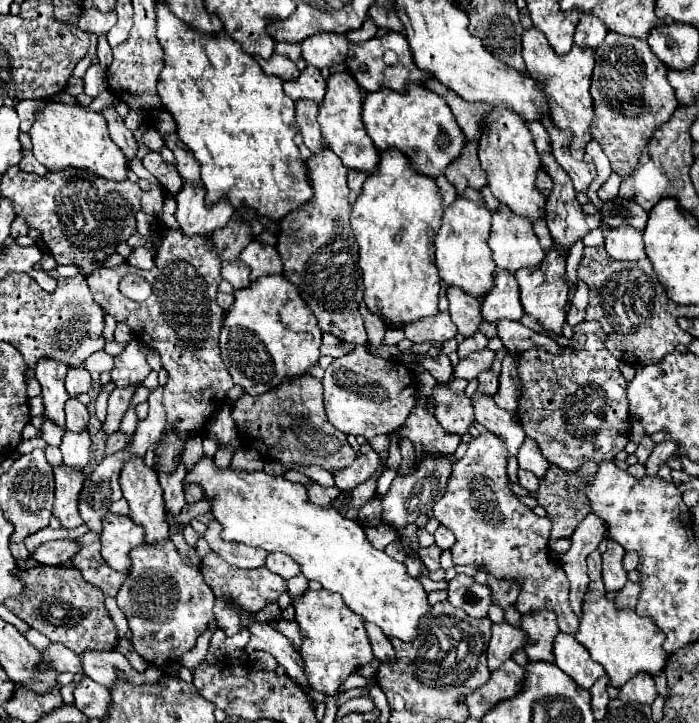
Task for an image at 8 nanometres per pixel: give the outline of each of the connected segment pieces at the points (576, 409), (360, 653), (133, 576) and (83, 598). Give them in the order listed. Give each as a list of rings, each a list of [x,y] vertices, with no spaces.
[[[584,321],[584,323],[578,323],[574,327],[574,337],[572,337],[572,345],[564,349],[564,355],[560,357],[554,357],[552,353],[544,351],[544,349],[528,349],[524,351],[522,355],[518,355],[518,379],[522,383],[522,393],[520,393],[520,399],[518,399],[518,417],[522,421],[522,427],[526,431],[528,437],[532,437],[538,445],[540,445],[540,451],[542,455],[556,467],[560,469],[566,469],[570,473],[576,473],[586,461],[594,461],[594,463],[602,463],[602,461],[614,461],[614,457],[624,451],[626,443],[628,443],[628,429],[630,429],[630,415],[628,415],[628,399],[626,399],[626,379],[624,375],[620,373],[620,361],[616,357],[612,357],[612,353],[606,349],[606,333],[604,329],[600,329],[598,323],[590,323],[590,321]]]
[[[308,589],[300,599],[294,601],[294,609],[296,609],[296,623],[304,633],[300,657],[304,661],[306,679],[314,689],[320,689],[326,697],[336,695],[342,681],[348,675],[374,661],[364,621],[354,611],[346,609],[342,597],[326,593],[326,589],[320,591]]]
[[[172,541],[166,545],[146,545],[134,549],[132,571],[116,595],[118,607],[128,617],[134,651],[154,667],[178,661],[196,645],[196,639],[214,619],[214,593],[204,583],[200,569],[190,569],[180,561]]]
[[[38,565],[20,571],[20,577],[26,583],[26,593],[22,593],[22,599],[6,601],[6,607],[32,629],[40,631],[54,643],[62,643],[74,653],[84,653],[88,649],[112,651],[118,645],[116,627],[104,607],[102,591],[84,581],[76,567]]]

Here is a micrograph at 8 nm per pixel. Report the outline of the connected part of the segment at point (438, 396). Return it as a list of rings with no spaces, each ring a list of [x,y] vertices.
[[[438,385],[438,387],[434,389],[434,393],[432,393],[432,399],[434,399],[434,407],[436,407],[434,417],[436,417],[436,421],[442,425],[442,429],[444,429],[446,433],[464,435],[464,433],[472,431],[474,421],[476,421],[476,419],[474,419],[474,407],[472,407],[472,401],[464,395],[464,391],[462,391],[462,393],[452,393],[452,391],[448,389],[448,385]]]

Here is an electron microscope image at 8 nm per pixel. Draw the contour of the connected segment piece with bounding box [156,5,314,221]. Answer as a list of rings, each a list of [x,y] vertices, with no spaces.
[[[166,5],[156,7],[156,27],[166,57],[166,65],[158,81],[158,93],[178,123],[176,133],[180,141],[200,163],[202,183],[206,187],[206,205],[214,207],[226,199],[234,209],[248,207],[254,213],[266,215],[274,221],[280,221],[290,211],[306,205],[314,197],[314,189],[310,183],[308,165],[300,157],[298,145],[294,143],[294,135],[298,133],[294,119],[296,103],[290,101],[290,97],[286,97],[282,91],[282,79],[262,73],[252,55],[244,53],[242,47],[224,31],[200,37],[200,33],[194,33],[194,29],[186,29],[182,21],[176,21]]]

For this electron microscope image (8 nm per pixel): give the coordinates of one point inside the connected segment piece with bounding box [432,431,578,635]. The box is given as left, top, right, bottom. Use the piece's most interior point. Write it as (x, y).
(494, 530)

